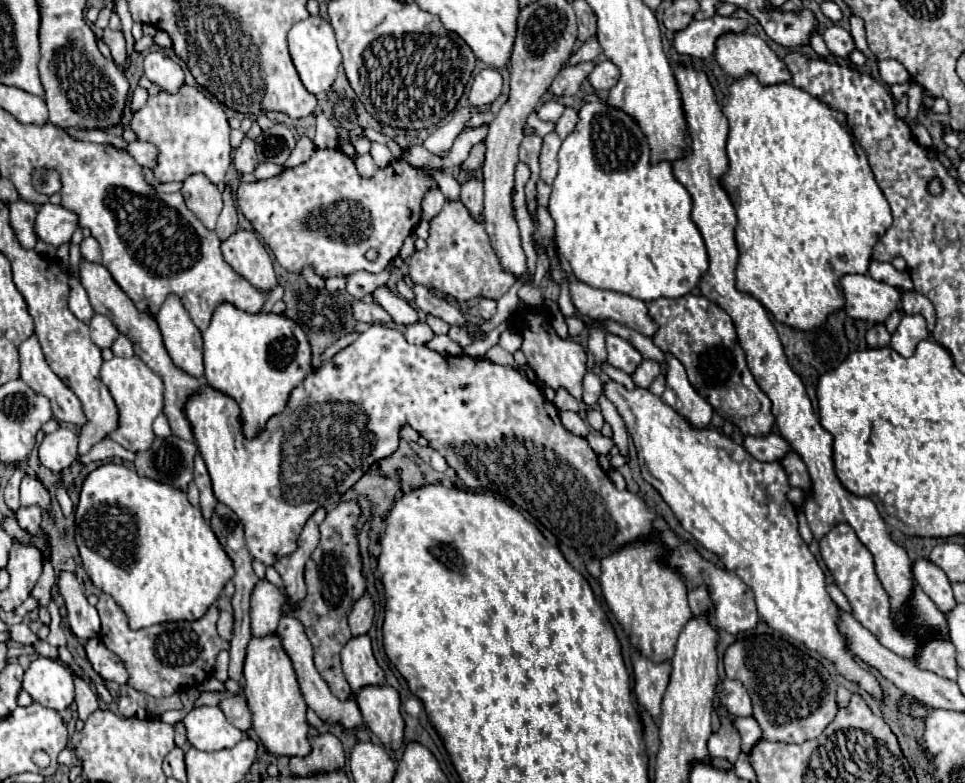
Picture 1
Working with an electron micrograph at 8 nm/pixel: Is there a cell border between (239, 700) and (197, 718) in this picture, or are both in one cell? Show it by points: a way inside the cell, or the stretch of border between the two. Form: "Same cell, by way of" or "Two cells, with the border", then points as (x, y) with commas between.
Two cells, with the border (219, 706), (224, 712), (226, 719), (236, 729), (242, 731), (244, 735)

